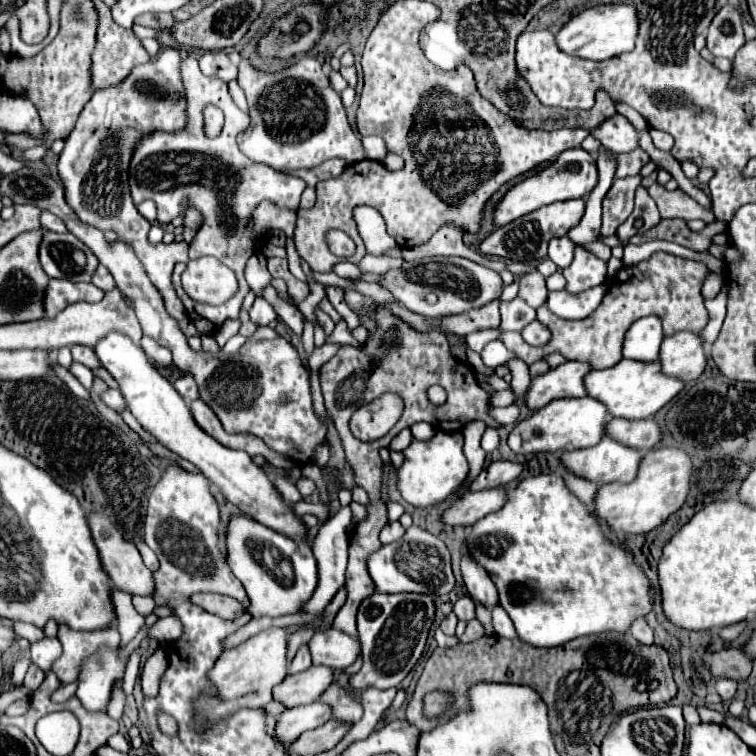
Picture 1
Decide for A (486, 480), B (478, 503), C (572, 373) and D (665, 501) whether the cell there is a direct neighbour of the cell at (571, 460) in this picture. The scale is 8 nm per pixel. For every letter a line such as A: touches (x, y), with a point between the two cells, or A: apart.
A: apart
B: apart
C: apart
D: touches (631, 480)

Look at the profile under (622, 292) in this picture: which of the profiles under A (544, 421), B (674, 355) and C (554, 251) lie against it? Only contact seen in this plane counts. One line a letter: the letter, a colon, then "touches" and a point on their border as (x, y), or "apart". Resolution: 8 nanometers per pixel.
A: apart
B: touches (682, 331)
C: apart

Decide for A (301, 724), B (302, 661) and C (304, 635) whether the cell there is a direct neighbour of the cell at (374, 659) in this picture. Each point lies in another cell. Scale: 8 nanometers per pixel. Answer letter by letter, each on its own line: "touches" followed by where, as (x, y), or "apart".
A: apart
B: apart
C: apart

